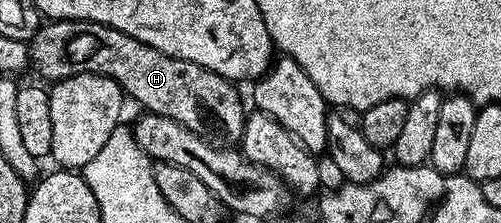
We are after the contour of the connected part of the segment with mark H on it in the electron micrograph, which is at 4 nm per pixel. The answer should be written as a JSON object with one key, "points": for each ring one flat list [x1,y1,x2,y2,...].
{"points":[[56,19,40,26,29,44,31,67,43,79,58,81,74,75,104,75,123,90,124,96,134,99,144,112,172,119,185,129,189,129,197,137,213,147,234,148,242,144,243,130,247,124,248,112,243,111,243,99,234,82,222,79,217,73,205,69,201,65,193,65,193,61,185,61,177,57,169,57,141,41,137,37,129,37,129,33,106,27,100,23,85,23,77,19]]}

